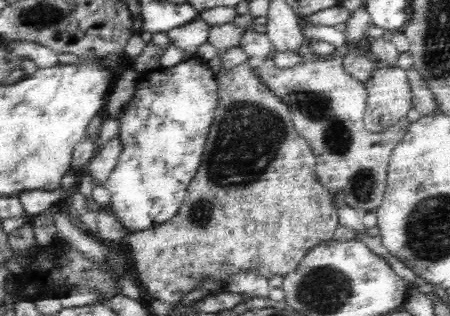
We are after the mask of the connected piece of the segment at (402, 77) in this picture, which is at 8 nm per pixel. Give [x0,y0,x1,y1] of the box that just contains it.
[365,63,412,133]

